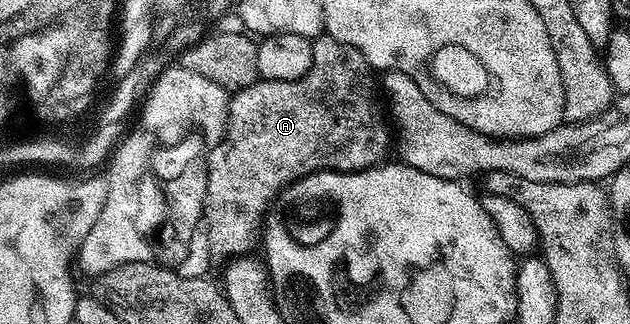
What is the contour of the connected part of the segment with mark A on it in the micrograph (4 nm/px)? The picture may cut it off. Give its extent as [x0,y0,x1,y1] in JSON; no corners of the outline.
[203,33,393,261]

